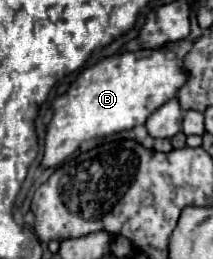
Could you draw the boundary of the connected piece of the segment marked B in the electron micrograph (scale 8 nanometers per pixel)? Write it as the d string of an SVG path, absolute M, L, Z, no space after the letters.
M163 50L123 52L81 70L69 90L51 102L53 120L47 128L41 168L59 166L85 140L111 136L131 130L137 124L145 124L149 114L171 100L185 80L187 74L181 70L177 60L169 60Z

